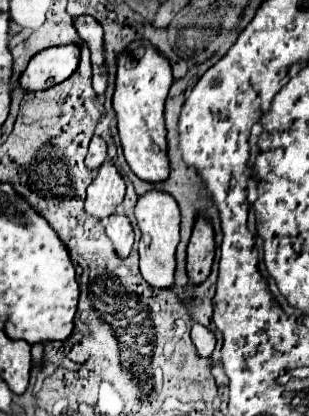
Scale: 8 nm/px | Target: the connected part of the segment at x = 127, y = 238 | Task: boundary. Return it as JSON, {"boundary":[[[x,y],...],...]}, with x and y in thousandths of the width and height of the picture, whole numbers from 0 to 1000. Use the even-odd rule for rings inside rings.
{"boundary":[[[366,514],[359,524],[346,524],[346,567],[372,591],[372,606],[385,620],[411,620],[430,591],[430,548],[417,538],[417,529],[405,524],[405,514]]]}

